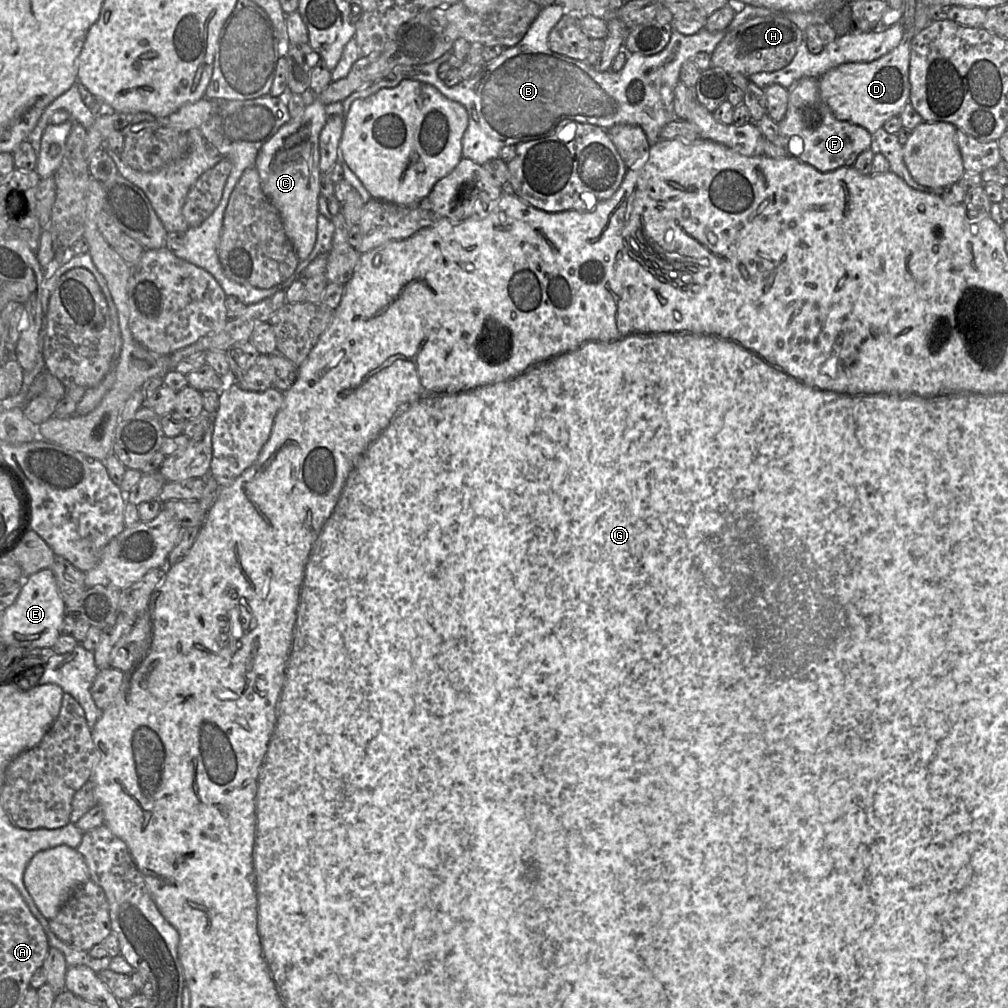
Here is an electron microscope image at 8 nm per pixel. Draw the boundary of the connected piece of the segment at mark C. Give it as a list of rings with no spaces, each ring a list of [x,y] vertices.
[[[309,90],[302,93],[306,107],[304,113],[291,119],[263,144],[256,158],[256,168],[259,172],[263,192],[280,212],[287,237],[291,241],[300,261],[305,260],[312,252],[317,239],[317,218],[320,214],[318,200],[320,196],[320,180],[322,172],[319,168],[319,137],[326,124],[328,116],[325,106],[316,99]]]

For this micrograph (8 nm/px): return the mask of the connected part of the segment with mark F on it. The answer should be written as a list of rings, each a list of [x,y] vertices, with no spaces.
[[[801,78],[787,90],[788,107],[785,116],[777,124],[788,156],[821,172],[828,172],[852,166],[861,152],[873,147],[873,135],[867,129],[835,117],[820,96],[818,78]]]

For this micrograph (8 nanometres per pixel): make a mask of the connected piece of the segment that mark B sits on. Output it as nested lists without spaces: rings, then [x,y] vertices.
[[[826,1],[818,9],[809,12],[777,11],[741,4],[724,30],[709,32],[703,28],[695,34],[684,35],[672,28],[670,40],[660,52],[653,55],[628,53],[628,59],[619,72],[599,72],[586,60],[576,60],[550,49],[549,33],[567,13],[566,10],[560,3],[541,8],[518,44],[505,48],[471,80],[460,81],[452,87],[446,86],[438,76],[440,65],[454,56],[452,51],[429,64],[396,66],[386,77],[359,88],[343,100],[343,117],[346,117],[351,104],[357,99],[366,98],[383,88],[397,87],[403,80],[411,79],[434,86],[445,97],[466,108],[468,126],[462,138],[462,157],[482,166],[489,160],[499,158],[504,146],[516,146],[521,142],[544,138],[563,120],[593,124],[605,130],[618,124],[637,125],[643,129],[650,142],[656,142],[660,140],[661,129],[675,118],[674,89],[680,81],[680,69],[685,61],[705,50],[712,54],[730,31],[754,17],[781,12],[804,32],[809,25],[829,22],[834,14],[833,5]]]

